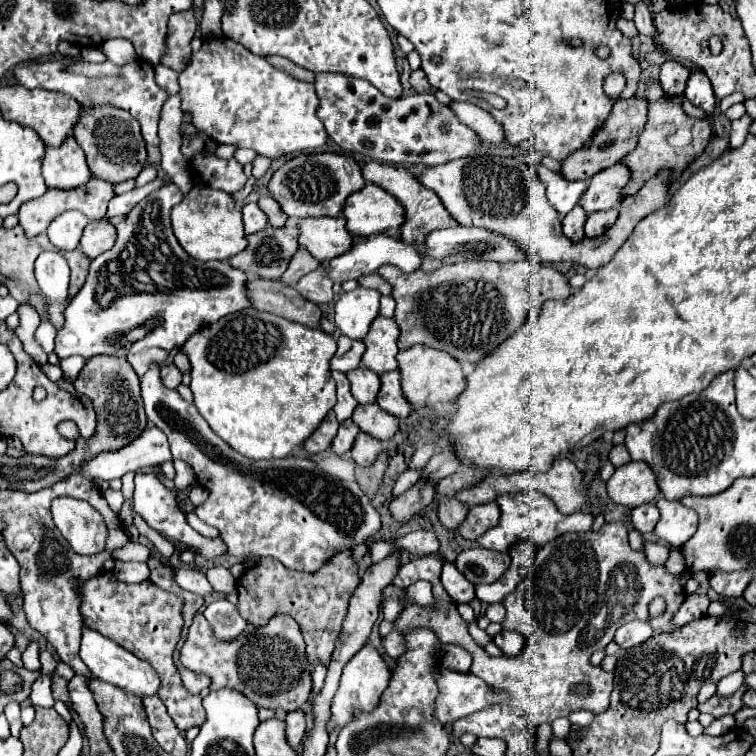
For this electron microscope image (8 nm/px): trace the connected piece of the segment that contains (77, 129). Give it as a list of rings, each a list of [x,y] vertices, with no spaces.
[[[110,104],[82,108],[80,118],[72,128],[72,136],[84,150],[92,176],[106,182],[118,184],[128,178],[136,178],[146,164],[146,142],[140,134],[140,124],[126,110],[114,108]]]

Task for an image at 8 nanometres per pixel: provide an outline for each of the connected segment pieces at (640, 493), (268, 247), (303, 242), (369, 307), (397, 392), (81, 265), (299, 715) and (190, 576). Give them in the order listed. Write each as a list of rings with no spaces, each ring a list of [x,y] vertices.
[[[628,462],[616,468],[606,488],[610,500],[626,508],[636,508],[646,502],[652,502],[660,494],[656,478],[644,462]]]
[[[288,220],[282,228],[266,226],[264,230],[246,236],[248,246],[228,262],[250,276],[276,280],[284,274],[290,258],[298,250],[296,236],[296,220]]]
[[[300,218],[298,242],[318,262],[328,262],[352,248],[352,234],[346,230],[346,220],[336,218]]]
[[[358,286],[356,290],[342,294],[336,300],[336,326],[342,336],[352,340],[362,340],[372,320],[378,316],[380,294],[376,290],[368,290]]]
[[[384,372],[380,376],[380,392],[376,396],[376,404],[388,414],[404,420],[410,414],[410,404],[402,394],[398,372]]]
[[[72,250],[72,252],[64,252],[64,258],[68,260],[70,264],[70,270],[72,270],[72,276],[70,276],[70,290],[68,290],[68,300],[72,300],[78,290],[82,288],[86,276],[88,276],[88,268],[90,268],[90,258],[80,250]]]
[[[294,710],[286,716],[286,736],[288,742],[292,744],[292,748],[300,748],[302,738],[306,734],[306,714],[304,710]]]
[[[178,568],[176,570],[176,582],[184,588],[184,590],[190,590],[190,592],[196,592],[200,594],[202,598],[210,596],[214,590],[210,586],[210,582],[206,580],[206,574],[204,572],[194,572],[190,568]]]

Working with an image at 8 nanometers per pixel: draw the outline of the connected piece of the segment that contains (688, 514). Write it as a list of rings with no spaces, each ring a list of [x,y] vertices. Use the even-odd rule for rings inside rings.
[[[660,498],[656,506],[660,510],[660,522],[654,534],[666,544],[680,548],[686,540],[692,538],[696,530],[696,524],[698,524],[696,512],[692,508],[682,506],[680,502],[670,502],[664,498]]]

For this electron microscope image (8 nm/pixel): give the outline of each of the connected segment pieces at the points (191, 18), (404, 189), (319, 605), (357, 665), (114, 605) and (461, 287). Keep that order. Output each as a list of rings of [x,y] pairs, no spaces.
[[[194,10],[176,12],[168,20],[168,32],[166,32],[166,52],[162,56],[162,64],[168,68],[182,72],[192,56],[190,40],[194,38],[194,32],[198,28]]]
[[[368,162],[364,168],[362,168],[362,176],[364,180],[368,182],[374,182],[378,184],[380,188],[384,188],[388,194],[396,196],[396,200],[404,206],[404,212],[406,212],[406,220],[404,224],[400,226],[402,230],[402,240],[406,244],[416,244],[416,236],[428,236],[430,232],[434,230],[442,230],[442,228],[448,228],[448,226],[456,226],[458,222],[448,214],[448,210],[442,206],[440,198],[424,188],[410,172],[406,172],[404,168],[398,168],[398,166],[392,166],[392,164],[382,164],[382,162]]]
[[[340,552],[332,558],[320,572],[292,572],[284,568],[278,560],[264,558],[254,568],[246,570],[238,580],[238,612],[254,626],[266,624],[274,614],[294,616],[300,624],[306,640],[308,660],[312,664],[328,664],[334,642],[340,634],[342,620],[348,610],[348,600],[356,586],[360,584],[358,566],[352,562],[350,552]]]
[[[364,644],[360,652],[356,652],[350,662],[344,666],[342,670],[342,680],[340,680],[340,688],[332,700],[332,720],[328,722],[328,730],[332,732],[334,728],[344,728],[344,724],[348,720],[352,720],[352,710],[372,710],[376,708],[382,692],[388,688],[388,682],[390,682],[390,670],[384,662],[384,658],[380,656],[380,652],[370,646],[370,644]]]
[[[107,571],[90,578],[90,598],[82,598],[82,618],[88,628],[114,640],[140,660],[146,660],[154,666],[162,680],[158,696],[166,704],[176,728],[180,732],[186,732],[190,726],[204,724],[206,712],[202,706],[202,696],[192,696],[182,686],[178,668],[172,660],[174,648],[180,640],[180,632],[184,626],[182,604],[182,598],[158,588],[150,580],[142,584],[126,584],[114,580],[112,572]]]
[[[464,260],[456,264],[444,264],[434,272],[414,270],[410,274],[400,272],[396,266],[384,264],[378,268],[378,274],[392,286],[392,298],[396,300],[396,324],[400,326],[398,348],[408,350],[414,344],[432,346],[444,350],[460,362],[478,364],[488,354],[492,354],[504,340],[508,340],[528,318],[532,304],[536,308],[546,300],[564,300],[572,294],[564,274],[552,266],[530,264],[530,262],[482,262],[482,260]]]

